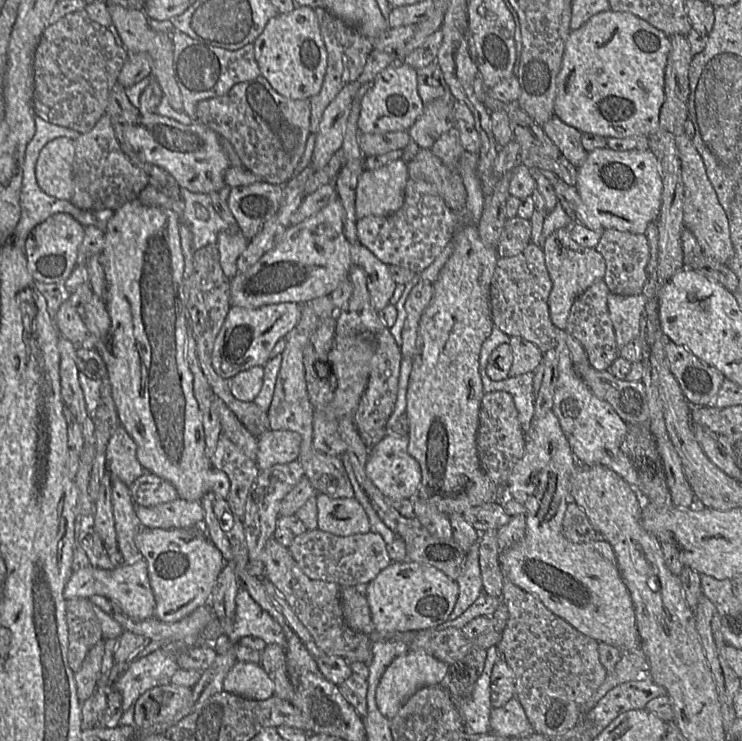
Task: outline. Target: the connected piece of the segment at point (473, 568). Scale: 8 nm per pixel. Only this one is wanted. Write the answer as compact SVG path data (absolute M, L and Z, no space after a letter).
M474 544L467 552L465 564L455 579L459 594L448 621L463 614L484 592L480 565L478 563L478 545Z

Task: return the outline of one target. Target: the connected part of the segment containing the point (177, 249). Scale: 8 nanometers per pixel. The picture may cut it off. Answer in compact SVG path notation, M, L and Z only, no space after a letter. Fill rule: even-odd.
M138 199L128 202L114 211L107 222L104 232L104 247L99 256L99 262L104 267L106 290L103 301L111 319L111 326L106 342L97 343L95 349L100 354L106 366L106 376L111 387L112 398L115 403L118 421L136 445L137 458L145 470L169 481L177 490L180 498L190 501L200 501L208 492L213 492L223 499L227 499L230 490L230 480L225 472L214 468L206 454L205 435L202 414L193 392L194 376L186 358L188 343L188 322L185 298L183 296L185 260L177 234L170 228L170 220L165 215L165 209L157 206L147 206Z

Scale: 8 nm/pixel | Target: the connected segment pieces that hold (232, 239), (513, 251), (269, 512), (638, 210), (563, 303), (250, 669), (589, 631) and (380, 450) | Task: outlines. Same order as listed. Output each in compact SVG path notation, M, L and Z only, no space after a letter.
M238 228L219 231L216 245L221 268L228 278L232 279L237 274L237 260L249 242Z
M515 217L507 219L496 245L499 258L519 255L531 243L531 222Z
M298 459L260 471L255 479L246 501L244 516L241 519L251 564L258 563L263 559L265 545L273 536L275 529L278 528L280 504L303 477L304 469Z
M595 149L578 169L576 189L580 204L577 220L594 231L616 229L645 234L662 205L663 182L657 158L650 150L615 151Z
M561 228L550 234L541 247L552 280L552 289L548 298L550 318L556 327L565 329L574 301L587 288L603 278L606 263L595 248L586 248L577 244L571 238L569 228Z
M236 662L223 680L223 691L252 700L274 696L275 684L260 664Z
M548 411L542 418L535 418L525 432L524 454L514 466L506 483L509 498L526 508L526 534L521 542L502 552L500 562L506 577L524 591L537 597L555 615L567 621L582 634L619 650L620 659L614 669L585 703L584 717L617 685L647 677L647 659L638 635L635 608L621 578L611 544L604 539L576 544L563 534L563 519L571 502L570 479L576 466L577 460L555 414Z
M384 436L370 449L365 472L381 493L394 500L417 497L421 482L419 463L408 453L409 439L407 436Z

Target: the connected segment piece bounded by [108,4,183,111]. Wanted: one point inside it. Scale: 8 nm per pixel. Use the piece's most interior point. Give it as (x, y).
(132, 27)

